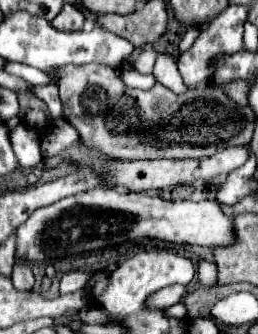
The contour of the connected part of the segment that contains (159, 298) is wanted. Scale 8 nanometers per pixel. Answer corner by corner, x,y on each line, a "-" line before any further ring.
179,284
167,286
167,288
163,288
163,290
159,290
148,297
146,301
147,308
165,310
167,306
177,304
183,298
183,294
185,294
185,286
179,286

